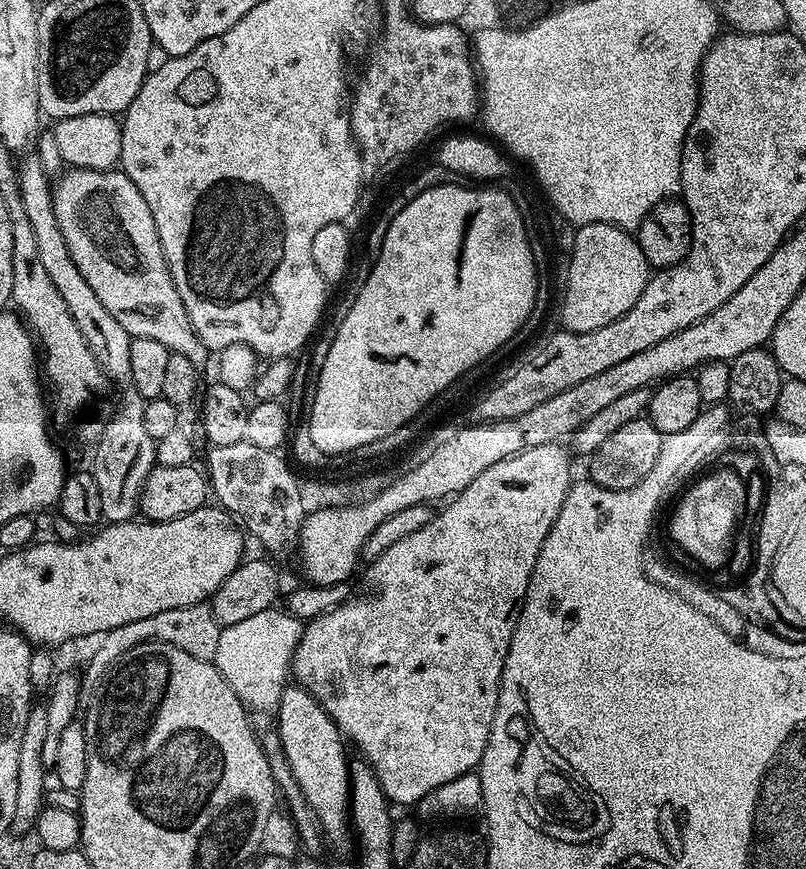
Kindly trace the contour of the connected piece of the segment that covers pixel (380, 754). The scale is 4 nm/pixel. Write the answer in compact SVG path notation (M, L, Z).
M563 443L534 446L530 450L522 450L516 456L502 458L502 462L494 462L466 486L466 490L455 493L443 505L444 508L433 515L422 530L414 530L402 538L402 542L394 542L386 554L371 561L367 565L368 573L364 576L364 584L368 592L361 596L349 595L343 604L334 610L322 614L318 618L307 621L293 654L291 675L295 683L308 695L319 702L322 710L330 714L330 718L340 728L340 734L349 745L356 744L361 757L374 770L382 790L389 801L396 804L419 805L426 794L438 790L446 782L454 782L462 774L479 769L480 759L486 750L486 742L490 738L490 726L494 722L494 710L498 706L502 666L506 662L506 654L510 650L510 638L516 629L520 617L520 606L524 603L524 595L530 582L530 574L534 570L534 562L542 550L542 542L546 542L546 534L550 526L554 526L554 518L558 518L558 510L562 510L562 502L566 502L568 489L574 483L572 477L572 460L569 449Z

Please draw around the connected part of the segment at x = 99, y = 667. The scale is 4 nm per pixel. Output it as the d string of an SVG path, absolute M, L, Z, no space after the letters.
M209 603L191 604L175 610L164 610L149 618L138 619L137 622L126 623L107 632L108 637L94 657L84 666L80 679L80 697L89 699L96 692L97 685L107 676L109 669L136 645L147 641L162 641L168 645L178 646L186 653L203 661L213 661L218 645L221 625L213 616Z

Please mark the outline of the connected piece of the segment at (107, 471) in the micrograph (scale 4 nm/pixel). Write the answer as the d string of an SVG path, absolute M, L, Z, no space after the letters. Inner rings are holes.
M31 158L19 165L20 193L22 206L26 206L26 218L30 218L30 226L34 226L34 238L42 262L54 286L66 302L78 330L82 330L82 338L86 338L86 346L94 354L100 369L108 375L113 385L120 387L120 397L116 400L116 413L107 417L104 430L95 441L96 457L92 460L90 471L94 482L98 482L98 495L102 497L102 517L114 524L123 524L137 515L142 503L144 485L148 475L157 467L156 443L146 431L142 422L142 414L146 401L138 390L134 390L130 378L130 342L131 334L120 323L114 322L114 314L98 302L98 294L90 290L90 282L82 278L82 270L74 266L74 258L68 256L66 238L58 230L57 219L54 218L50 173L42 166L39 158ZM49 180L49 184L48 184Z

